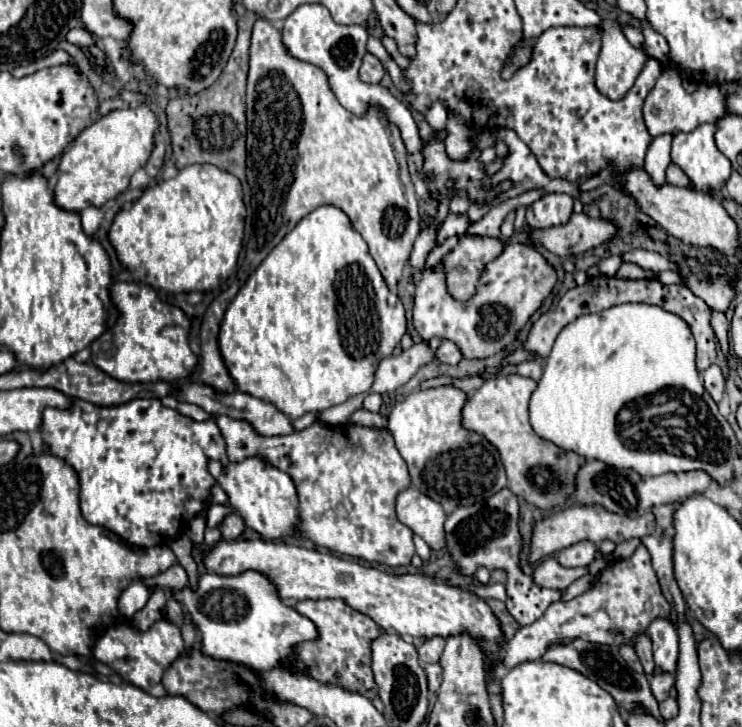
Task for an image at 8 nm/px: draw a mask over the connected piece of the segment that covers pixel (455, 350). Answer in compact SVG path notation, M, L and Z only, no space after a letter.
M444 340L438 348L438 360L444 362L444 364L458 364L462 360L462 354L460 354L460 348L454 344L454 342L448 342Z

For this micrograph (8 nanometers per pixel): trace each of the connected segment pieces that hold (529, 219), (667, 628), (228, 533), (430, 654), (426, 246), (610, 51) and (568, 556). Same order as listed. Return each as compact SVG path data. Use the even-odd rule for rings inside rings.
M548 194L538 202L530 204L526 210L526 226L528 230L544 230L556 224L566 224L572 216L570 194Z
M656 618L646 634L652 640L654 662L664 672L674 672L678 662L678 642L676 642L676 628L668 618Z
M230 512L230 514L222 520L222 524L220 524L218 528L220 528L224 540L234 540L234 538L240 538L240 536L242 536L242 532L244 532L246 526L244 526L244 520L240 518L240 514Z
M436 636L436 638L430 638L426 640L420 648L418 648L418 656L424 664L428 662L438 662L440 660L440 654L444 652L444 638L442 636Z
M430 226L430 228L426 228L426 230L422 230L420 232L420 236L416 238L416 242L414 242L414 250L412 250L412 256L410 256L410 264L412 266L418 266L418 268L422 268L424 266L424 262L426 262L426 256L430 254L430 250L436 246L434 244L434 238L436 238L436 226Z
M602 20L600 32L602 32L602 50L600 50L600 58L598 58L598 66L596 66L596 86L604 96L608 96L612 100L620 100L632 88L632 82L644 68L644 62L648 62L650 54L644 48L634 48L626 40L620 24L614 20Z
M578 542L576 546L570 546L558 554L558 562L566 568L576 566L588 566L598 556L598 546L592 542Z

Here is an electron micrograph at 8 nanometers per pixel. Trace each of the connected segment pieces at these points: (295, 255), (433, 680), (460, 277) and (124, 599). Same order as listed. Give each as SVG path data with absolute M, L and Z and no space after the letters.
M320 206L266 256L224 312L218 346L238 390L280 408L290 420L368 392L374 370L406 334L404 308L388 304L388 286L366 242L336 206Z
M428 664L424 670L428 674L428 688L430 688L430 692L436 692L440 688L440 678L442 678L440 664Z
M466 236L454 250L442 256L440 266L444 266L448 292L452 298L468 302L468 298L476 294L476 282L480 282L484 266L488 266L492 258L498 258L500 250L504 250L504 244L500 244L498 238Z
M136 578L120 596L120 612L126 618L132 618L138 610L142 610L146 606L146 602L150 600L152 592L156 590L156 586L148 586L144 584L142 578Z

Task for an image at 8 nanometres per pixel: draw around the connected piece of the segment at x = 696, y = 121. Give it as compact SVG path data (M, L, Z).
M666 68L658 78L656 86L650 90L644 102L644 122L652 138L660 134L678 134L678 132L692 132L696 126L706 122L716 122L726 114L724 96L720 94L716 84L700 84L694 92L684 90L682 78L676 68Z

